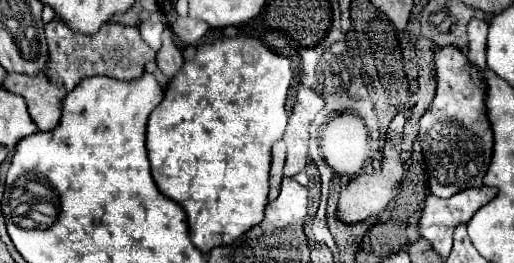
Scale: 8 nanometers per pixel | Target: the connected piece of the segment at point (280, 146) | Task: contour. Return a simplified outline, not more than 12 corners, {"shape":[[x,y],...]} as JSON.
{"shape":[[283,140],[273,146],[269,202],[279,196],[285,164]]}

